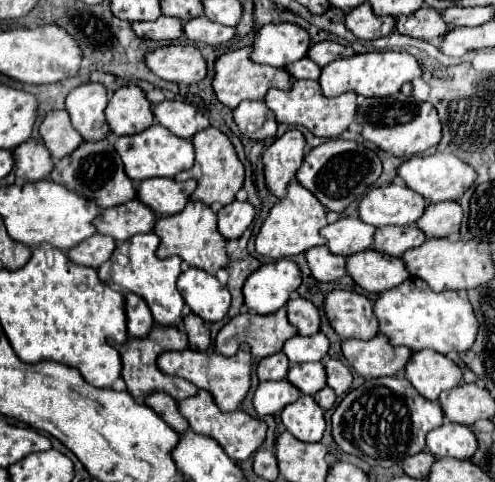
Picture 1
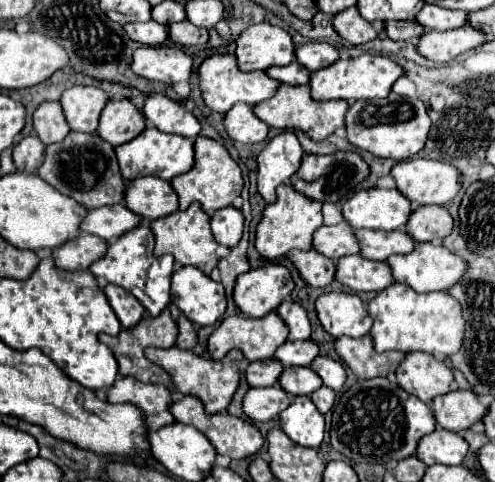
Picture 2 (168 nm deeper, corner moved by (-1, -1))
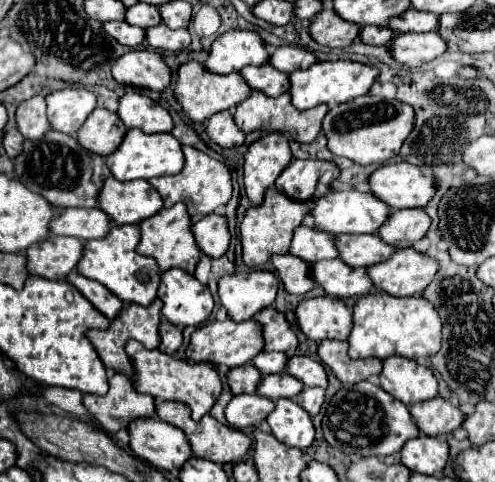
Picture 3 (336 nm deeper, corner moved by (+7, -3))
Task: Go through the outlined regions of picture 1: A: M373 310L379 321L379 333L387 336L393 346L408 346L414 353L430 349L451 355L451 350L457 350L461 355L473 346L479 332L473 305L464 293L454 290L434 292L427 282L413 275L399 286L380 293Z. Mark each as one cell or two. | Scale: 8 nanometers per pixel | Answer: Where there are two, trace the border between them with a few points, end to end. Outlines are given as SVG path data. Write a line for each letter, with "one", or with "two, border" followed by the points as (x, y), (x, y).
A: one

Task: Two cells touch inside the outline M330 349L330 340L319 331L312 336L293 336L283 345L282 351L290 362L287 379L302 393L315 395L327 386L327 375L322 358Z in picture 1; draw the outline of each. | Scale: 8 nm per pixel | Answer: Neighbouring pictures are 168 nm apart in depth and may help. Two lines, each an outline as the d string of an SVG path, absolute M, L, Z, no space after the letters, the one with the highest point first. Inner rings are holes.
M319 331L312 336L293 336L283 345L282 351L289 359L290 365L303 362L318 362L326 357L330 349L330 340Z
M322 361L290 365L287 379L302 393L311 396L327 386L327 375Z

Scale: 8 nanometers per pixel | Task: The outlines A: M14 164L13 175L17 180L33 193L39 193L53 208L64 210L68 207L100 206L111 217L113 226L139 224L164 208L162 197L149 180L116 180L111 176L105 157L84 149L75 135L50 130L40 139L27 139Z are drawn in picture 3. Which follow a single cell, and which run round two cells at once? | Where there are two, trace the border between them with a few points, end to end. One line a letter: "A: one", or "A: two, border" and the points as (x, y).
A: two, border (110, 176), (103, 182), (99, 190), (97, 197), (99, 205)

